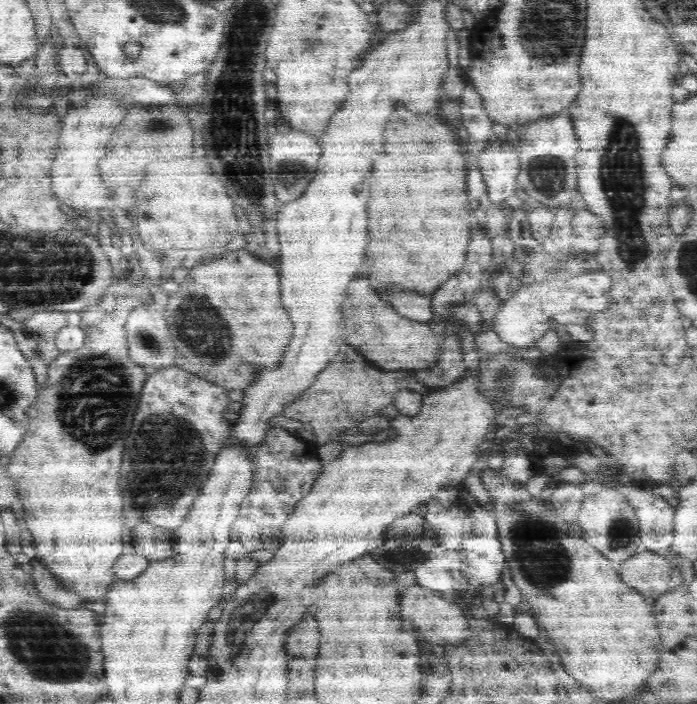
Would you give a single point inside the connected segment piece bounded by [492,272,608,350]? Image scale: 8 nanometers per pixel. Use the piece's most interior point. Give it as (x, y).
(520, 322)

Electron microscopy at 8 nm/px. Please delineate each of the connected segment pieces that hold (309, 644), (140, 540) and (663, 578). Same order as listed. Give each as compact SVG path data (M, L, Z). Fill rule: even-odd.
M306 614L304 620L292 630L288 638L288 653L296 656L316 656L320 650L320 624L312 614Z
M152 524L138 526L133 534L135 552L144 555L152 563L179 558L181 554L176 552L176 546L172 542L164 542L166 532Z
M644 551L617 564L616 572L628 586L637 590L645 598L656 598L670 586L673 566L661 552Z

